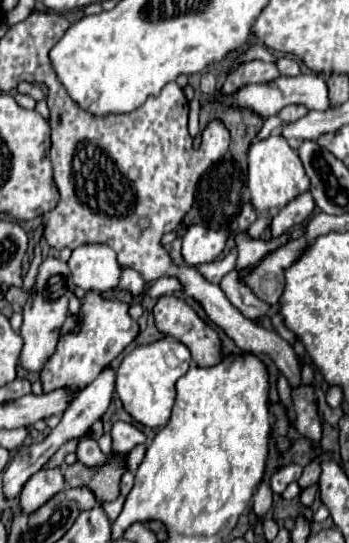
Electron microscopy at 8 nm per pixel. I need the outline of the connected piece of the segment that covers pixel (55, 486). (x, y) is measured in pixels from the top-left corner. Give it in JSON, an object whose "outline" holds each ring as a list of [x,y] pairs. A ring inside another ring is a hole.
{"outline":[[[59,467],[41,469],[37,471],[23,487],[21,491],[21,507],[25,513],[33,513],[33,509],[39,509],[49,497],[65,489],[65,477]]]}

